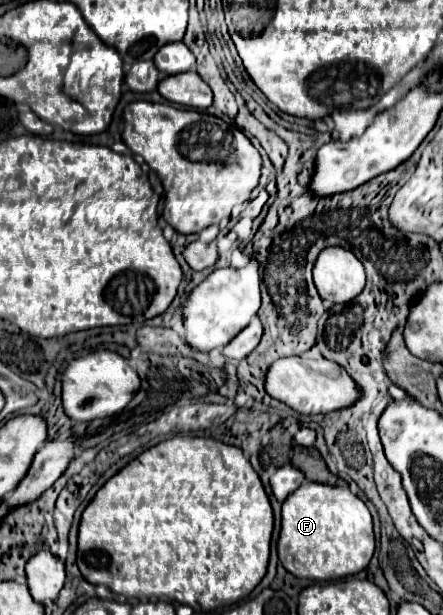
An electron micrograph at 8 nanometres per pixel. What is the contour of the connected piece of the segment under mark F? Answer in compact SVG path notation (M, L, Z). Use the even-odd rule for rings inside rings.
M304 482L282 504L282 532L278 540L280 564L310 580L330 580L364 570L374 554L376 540L368 506L348 488Z

